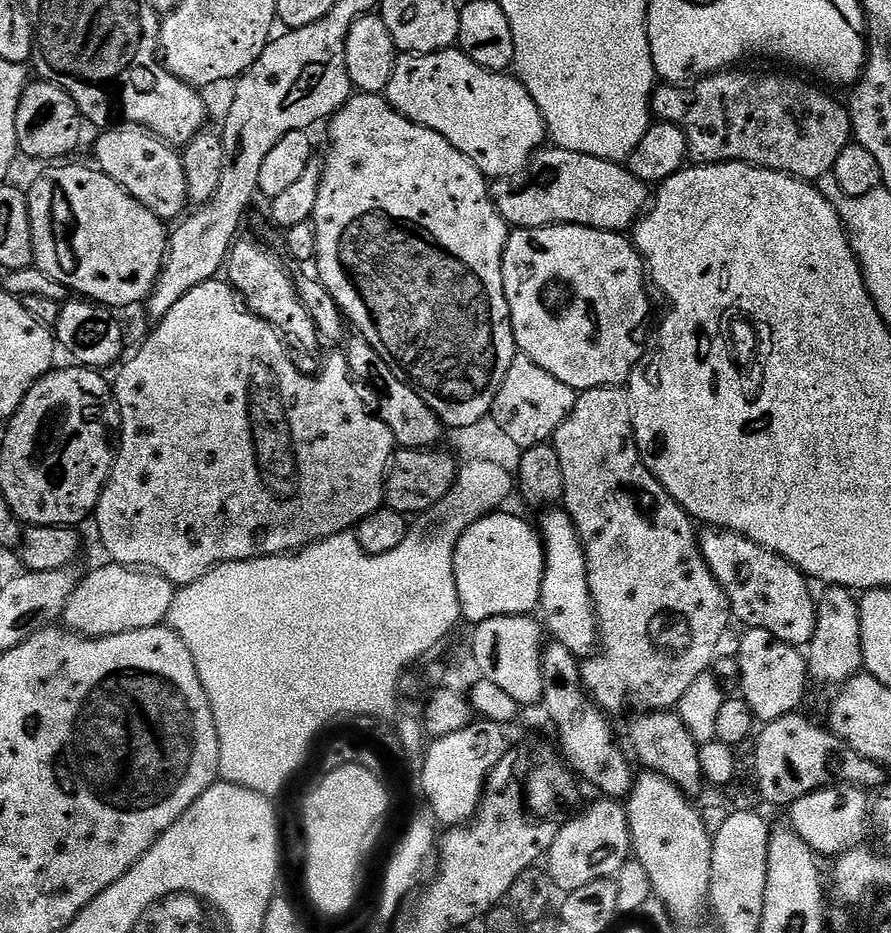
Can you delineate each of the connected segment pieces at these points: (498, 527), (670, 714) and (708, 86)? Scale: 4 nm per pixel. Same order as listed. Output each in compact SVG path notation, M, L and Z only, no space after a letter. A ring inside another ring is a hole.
M496 510L476 520L456 543L454 574L460 613L474 626L494 617L531 615L539 607L545 572L543 539L533 525L531 527L524 519L507 512Z
M645 711L632 724L632 744L636 747L636 756L644 763L643 767L650 772L657 772L670 782L678 785L689 797L696 798L700 787L705 787L706 781L700 765L700 745L686 730L675 711L662 712Z
M725 70L695 81L691 86L660 86L652 94L652 114L657 121L673 124L684 131L689 157L701 164L756 164L796 176L809 182L819 181L832 171L838 154L853 139L848 109L820 88L796 76L759 76L756 72Z

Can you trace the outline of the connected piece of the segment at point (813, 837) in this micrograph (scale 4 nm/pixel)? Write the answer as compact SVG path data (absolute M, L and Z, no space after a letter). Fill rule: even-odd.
M835 785L831 788L822 788L804 795L798 802L789 807L789 825L817 855L833 856L844 855L853 851L870 820L872 804L869 796L863 789L855 785Z

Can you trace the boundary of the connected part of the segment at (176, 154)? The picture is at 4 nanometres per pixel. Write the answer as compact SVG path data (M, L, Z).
M112 126L101 131L96 140L95 167L122 186L142 206L149 208L160 220L176 222L189 207L188 183L181 153L167 140L160 139L146 128Z

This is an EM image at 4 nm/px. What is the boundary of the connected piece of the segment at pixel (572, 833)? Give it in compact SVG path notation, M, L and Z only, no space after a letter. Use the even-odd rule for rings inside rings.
M596 798L581 816L556 828L554 846L546 857L546 871L557 893L579 890L589 882L611 880L622 870L632 852L632 835L628 829L628 810L619 799Z

